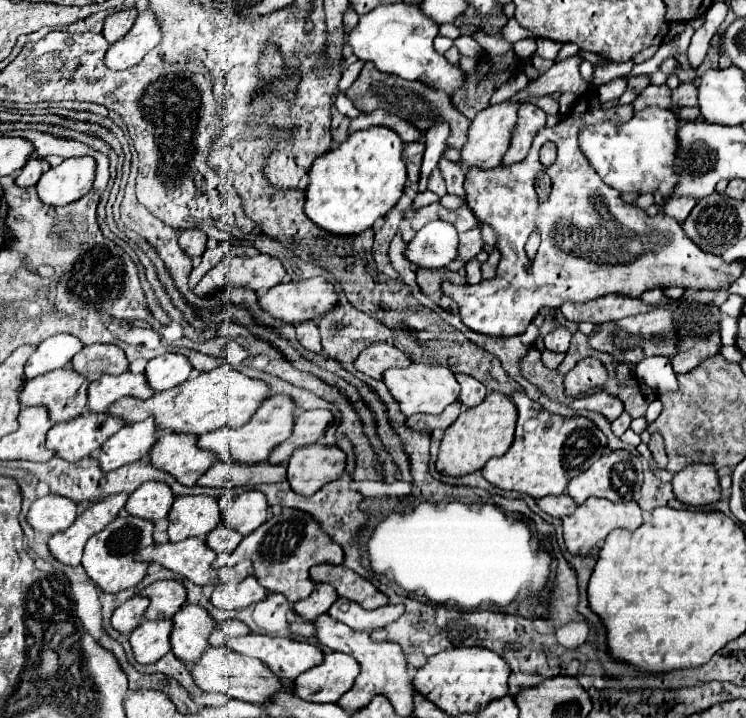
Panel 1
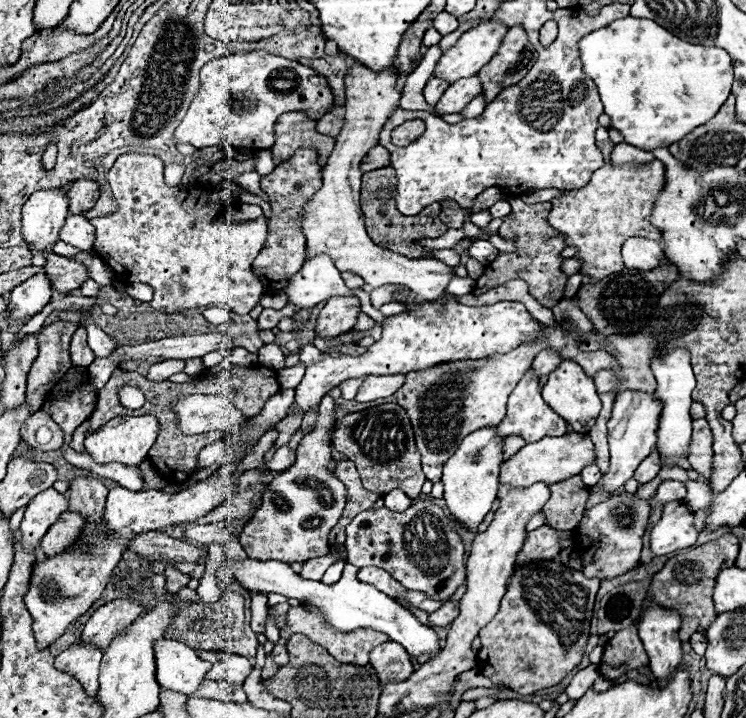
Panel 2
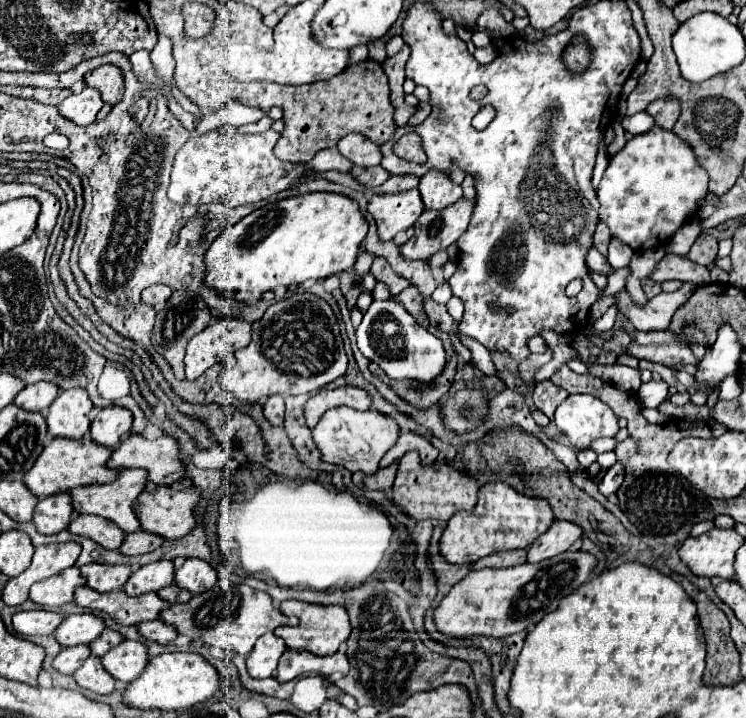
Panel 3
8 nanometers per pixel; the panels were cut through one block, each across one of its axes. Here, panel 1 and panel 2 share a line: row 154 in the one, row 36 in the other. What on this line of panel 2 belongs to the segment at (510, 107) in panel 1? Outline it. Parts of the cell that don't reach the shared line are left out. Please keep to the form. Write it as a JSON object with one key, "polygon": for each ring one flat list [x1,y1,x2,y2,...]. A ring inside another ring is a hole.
{"polygon":[[482,22,464,32,460,40,440,56,432,76,446,80,448,84,474,76,490,62,494,52,498,52,498,44,502,44,502,36,506,36,506,32,506,26,492,22]]}

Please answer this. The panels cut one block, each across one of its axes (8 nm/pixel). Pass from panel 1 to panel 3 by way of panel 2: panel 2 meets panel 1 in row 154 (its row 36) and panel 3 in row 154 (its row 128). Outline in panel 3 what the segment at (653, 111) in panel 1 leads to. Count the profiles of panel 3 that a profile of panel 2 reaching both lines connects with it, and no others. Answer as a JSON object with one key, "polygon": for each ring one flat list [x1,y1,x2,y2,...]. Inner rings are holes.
{"polygon":[[654,126,650,134,634,136,610,158,598,186,600,220,632,250,654,248,666,242,696,212,702,196,708,194,708,178,694,162,694,152,674,132]]}

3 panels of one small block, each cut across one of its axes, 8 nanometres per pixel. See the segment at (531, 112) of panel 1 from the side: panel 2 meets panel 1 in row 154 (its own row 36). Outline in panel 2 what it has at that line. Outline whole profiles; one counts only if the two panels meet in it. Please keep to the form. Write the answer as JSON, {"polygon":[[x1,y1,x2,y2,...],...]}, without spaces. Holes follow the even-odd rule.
{"polygon":[[514,26,508,30,500,50,492,56,490,64,478,72,486,102,492,102,504,88,518,84,526,76,534,64,532,50,534,48,526,38,524,28]]}

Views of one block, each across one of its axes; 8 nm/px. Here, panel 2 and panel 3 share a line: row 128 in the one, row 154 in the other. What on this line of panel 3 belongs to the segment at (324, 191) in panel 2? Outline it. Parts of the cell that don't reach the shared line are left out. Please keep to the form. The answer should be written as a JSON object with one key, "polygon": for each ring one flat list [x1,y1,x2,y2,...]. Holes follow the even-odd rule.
{"polygon":[[348,134,346,138,342,138,336,146,340,150,342,156,346,156,352,164,362,166,362,168,370,168,370,166,378,166,380,164,380,146,370,142,368,138,364,138,362,134]]}

